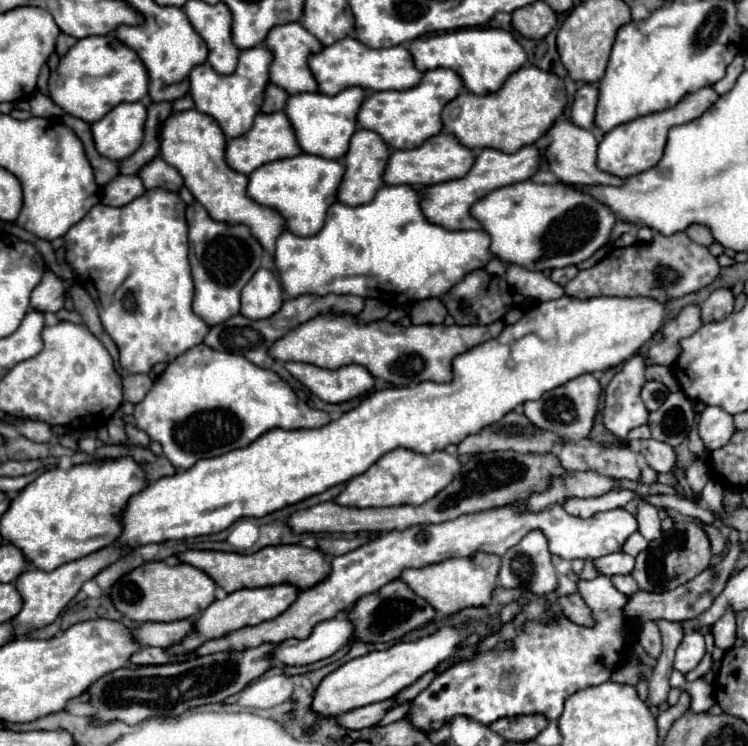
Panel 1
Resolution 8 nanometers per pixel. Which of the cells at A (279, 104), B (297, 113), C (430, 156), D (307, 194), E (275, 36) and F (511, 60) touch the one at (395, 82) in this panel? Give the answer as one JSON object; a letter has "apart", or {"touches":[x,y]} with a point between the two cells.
{"A":"apart","B":{"touches":[344,90]},"C":"apart","D":"apart","E":{"touches":[310,67]},"F":{"touches":[414,60]}}

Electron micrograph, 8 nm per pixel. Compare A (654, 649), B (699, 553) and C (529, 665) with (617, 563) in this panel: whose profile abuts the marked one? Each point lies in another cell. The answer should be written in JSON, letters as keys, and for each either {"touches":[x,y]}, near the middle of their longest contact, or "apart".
{"A":"apart","B":{"touches":[633,566]},"C":{"touches":[605,575]}}

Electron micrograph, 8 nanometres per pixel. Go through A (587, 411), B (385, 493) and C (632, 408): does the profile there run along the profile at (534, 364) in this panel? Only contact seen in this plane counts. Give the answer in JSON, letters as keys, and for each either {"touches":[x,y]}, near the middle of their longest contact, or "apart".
{"A":{"touches":[560,385]},"B":{"touches":[393,450]},"C":{"touches":[626,360]}}

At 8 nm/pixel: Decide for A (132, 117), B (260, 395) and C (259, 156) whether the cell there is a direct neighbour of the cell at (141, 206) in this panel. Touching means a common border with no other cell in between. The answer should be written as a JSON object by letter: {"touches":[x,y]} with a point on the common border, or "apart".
{"A":"apart","B":{"touches":[184,352]},"C":"apart"}

